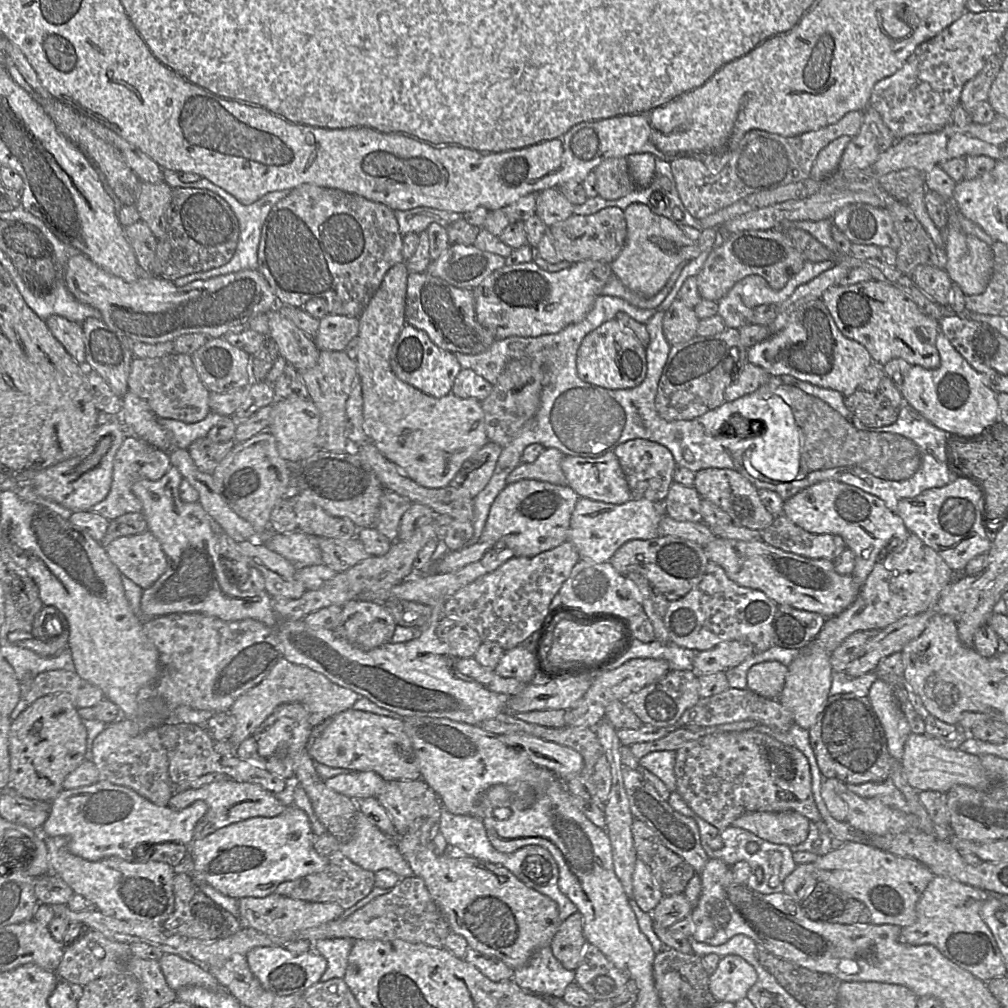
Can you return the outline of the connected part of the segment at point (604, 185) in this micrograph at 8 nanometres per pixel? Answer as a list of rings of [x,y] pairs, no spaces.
[[[626,157],[604,159],[592,172],[596,176],[598,196],[604,199],[616,200],[637,188],[629,174]]]

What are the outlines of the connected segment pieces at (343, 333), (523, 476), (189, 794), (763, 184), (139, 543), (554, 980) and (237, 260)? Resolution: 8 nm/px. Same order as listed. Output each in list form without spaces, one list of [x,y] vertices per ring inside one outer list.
[[[328,314],[319,320],[320,324],[314,340],[321,351],[345,351],[348,344],[358,336],[359,317]]]
[[[546,448],[532,463],[521,463],[507,476],[506,484],[520,480],[538,480],[555,485],[568,485],[562,472],[563,454],[555,448]]]
[[[231,778],[212,782],[196,789],[175,793],[168,802],[173,810],[182,810],[197,800],[207,804],[207,811],[194,827],[193,841],[203,839],[214,831],[251,817],[274,817],[281,814],[287,806],[283,805],[271,791],[258,784],[239,782]]]
[[[850,111],[834,124],[790,137],[751,130],[723,156],[705,162],[691,157],[673,160],[669,163],[681,202],[691,216],[702,220],[751,194],[810,178],[818,153],[841,136],[855,137],[863,118],[864,111]]]
[[[149,530],[119,537],[106,547],[106,551],[121,575],[143,590],[152,586],[167,569],[161,543]]]
[[[549,947],[538,949],[523,966],[514,969],[512,981],[523,990],[541,997],[562,997],[566,987],[574,983],[575,971],[564,968],[561,962],[553,955]]]
[[[162,169],[162,171],[164,174],[164,181],[172,189],[179,188],[179,187],[207,189],[218,194],[230,205],[231,209],[233,210],[239,222],[239,241],[238,241],[236,251],[233,257],[229,260],[229,262],[217,268],[213,268],[207,271],[196,272],[196,273],[188,274],[183,277],[177,278],[176,280],[173,281],[173,283],[178,287],[182,287],[196,280],[207,280],[216,276],[225,275],[225,274],[229,274],[229,273],[233,273],[241,270],[257,269],[257,263],[258,263],[257,252],[258,252],[258,247],[259,247],[259,242],[261,237],[262,226],[268,214],[270,213],[271,209],[273,208],[273,206],[278,201],[286,197],[291,190],[278,190],[278,191],[269,192],[265,194],[264,196],[262,196],[257,201],[255,201],[254,203],[249,205],[243,205],[232,194],[228,193],[223,188],[213,184],[211,181],[205,179],[204,177],[202,177],[200,180],[196,182],[182,182],[179,179],[179,174],[177,172],[172,170],[167,170],[167,169]]]

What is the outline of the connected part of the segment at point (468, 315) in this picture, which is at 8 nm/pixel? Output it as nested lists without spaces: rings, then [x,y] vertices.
[[[409,272],[405,301],[406,323],[427,333],[439,348],[452,354],[485,352],[495,337],[476,319],[473,289],[458,288],[426,272]]]

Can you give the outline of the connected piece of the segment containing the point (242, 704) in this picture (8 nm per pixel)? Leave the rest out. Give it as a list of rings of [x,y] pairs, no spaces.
[[[281,658],[270,673],[256,686],[241,695],[229,712],[235,717],[236,725],[229,740],[237,748],[249,737],[280,705],[292,702],[302,703],[309,711],[311,729],[325,719],[352,707],[359,695],[330,681],[326,676],[312,669]]]

